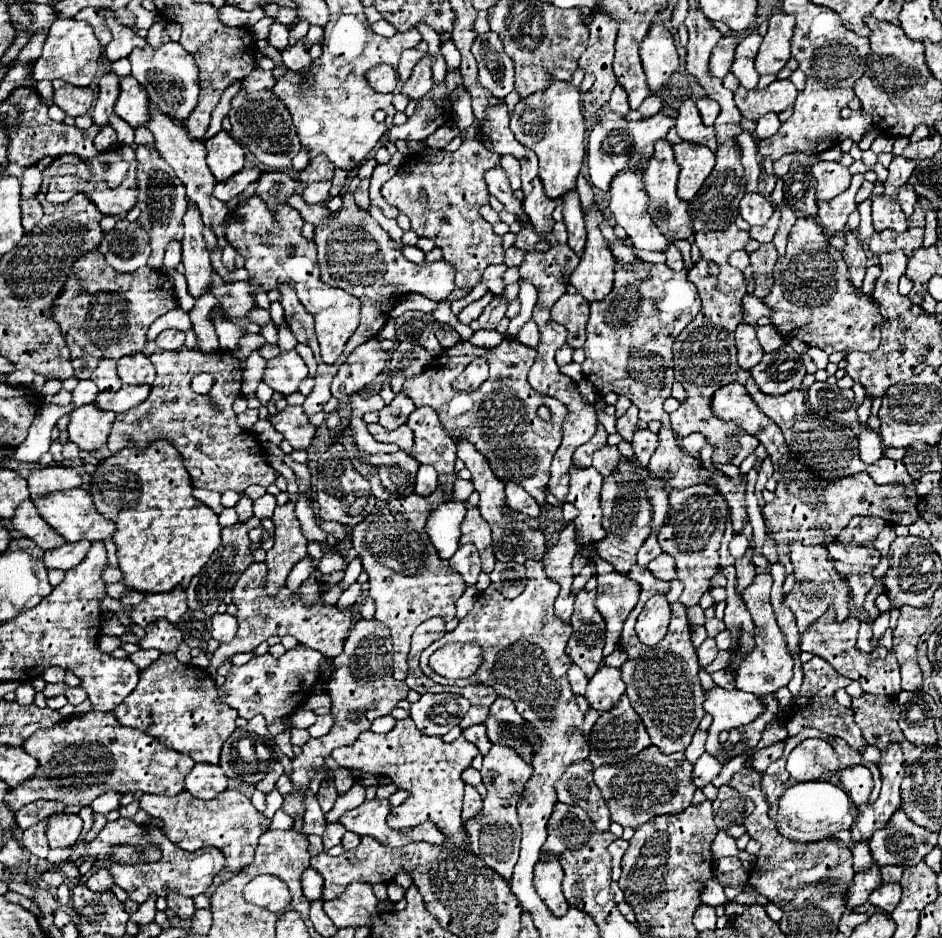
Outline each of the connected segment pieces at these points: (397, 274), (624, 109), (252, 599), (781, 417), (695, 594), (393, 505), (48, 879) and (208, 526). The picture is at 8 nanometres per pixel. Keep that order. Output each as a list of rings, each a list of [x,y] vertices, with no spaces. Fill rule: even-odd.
[[[345,193],[343,207],[315,229],[313,241],[317,243],[321,281],[329,283],[331,287],[341,287],[361,299],[361,325],[347,341],[343,357],[381,331],[381,327],[387,323],[389,311],[397,303],[395,297],[403,297],[405,293],[413,291],[429,299],[443,301],[455,289],[455,269],[449,265],[449,261],[441,259],[421,265],[407,261],[401,255],[399,243],[395,243],[367,211],[361,211],[355,205],[351,193]]]
[[[621,85],[615,87],[615,91],[613,91],[611,99],[609,99],[609,107],[611,107],[611,111],[615,111],[619,115],[629,113],[629,99],[627,99],[627,93],[625,93],[625,89]]]
[[[251,563],[245,573],[237,579],[237,583],[231,587],[231,595],[233,595],[233,603],[237,605],[237,621],[239,621],[239,631],[235,635],[235,639],[227,645],[219,645],[217,651],[213,653],[213,659],[207,667],[207,671],[211,675],[217,673],[219,665],[223,665],[225,661],[231,661],[233,655],[237,653],[249,653],[253,651],[259,643],[267,641],[271,635],[291,635],[295,637],[299,643],[321,651],[325,657],[335,659],[341,651],[343,651],[343,643],[347,639],[347,633],[353,625],[355,613],[357,613],[357,605],[351,605],[347,609],[339,609],[337,605],[327,605],[323,601],[323,593],[319,593],[317,603],[313,605],[305,605],[299,589],[297,593],[293,593],[287,585],[277,589],[277,595],[267,595],[265,593],[265,579],[267,579],[267,565],[263,563]]]
[[[751,379],[744,384],[749,395],[753,397],[753,401],[759,405],[759,409],[779,425],[787,447],[791,451],[799,451],[801,463],[807,469],[811,469],[817,477],[827,479],[827,481],[837,481],[841,477],[847,477],[847,475],[853,475],[859,471],[871,473],[871,465],[865,465],[859,459],[857,435],[853,433],[853,429],[849,425],[837,425],[833,421],[821,419],[815,413],[811,413],[805,405],[805,395],[801,391],[789,391],[785,395],[775,397],[775,395],[761,393],[759,387],[755,385],[755,381],[751,381]]]
[[[693,485],[685,489],[673,489],[669,493],[669,513],[667,521],[659,531],[659,545],[665,553],[673,555],[677,561],[677,579],[685,585],[681,593],[681,603],[693,607],[699,603],[701,595],[709,589],[711,575],[719,569],[719,543],[725,531],[729,507],[727,501],[715,487]]]
[[[439,485],[431,495],[411,493],[393,501],[377,501],[375,509],[353,527],[351,541],[369,575],[369,597],[375,601],[375,619],[389,627],[393,643],[393,677],[405,679],[411,635],[417,625],[431,617],[451,621],[455,601],[465,591],[461,573],[453,571],[447,559],[441,559],[433,547],[425,523],[437,505],[445,501],[445,489]]]
[[[49,869],[49,871],[43,873],[43,881],[47,885],[51,885],[51,887],[59,887],[65,881],[65,875],[61,871],[57,871],[57,869]]]
[[[159,439],[143,449],[137,449],[133,443],[129,443],[119,453],[103,459],[91,475],[91,497],[97,511],[117,523],[113,541],[117,545],[119,569],[125,575],[123,583],[129,589],[141,593],[171,591],[177,585],[185,589],[191,577],[199,573],[199,569],[209,561],[211,553],[219,547],[221,525],[217,523],[217,515],[193,497],[193,485],[183,465],[183,457],[165,439]]]

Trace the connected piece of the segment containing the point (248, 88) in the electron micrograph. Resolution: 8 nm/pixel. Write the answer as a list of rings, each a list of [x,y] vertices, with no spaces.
[[[255,67],[255,69],[241,81],[239,95],[249,95],[249,93],[255,93],[255,91],[261,91],[261,89],[271,89],[271,85],[275,85],[273,73]]]

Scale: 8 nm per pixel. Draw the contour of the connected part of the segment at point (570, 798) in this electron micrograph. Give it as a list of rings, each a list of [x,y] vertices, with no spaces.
[[[587,759],[569,765],[569,769],[557,781],[555,789],[561,803],[581,805],[599,831],[609,829],[609,809],[599,793],[599,787],[593,781],[593,769]]]

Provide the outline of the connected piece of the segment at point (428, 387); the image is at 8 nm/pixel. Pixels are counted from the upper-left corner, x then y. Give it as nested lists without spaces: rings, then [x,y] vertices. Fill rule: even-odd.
[[[503,339],[501,345],[493,349],[475,347],[469,341],[461,341],[445,349],[433,363],[421,373],[403,383],[403,393],[407,393],[413,403],[431,405],[447,433],[455,437],[467,437],[483,455],[487,455],[497,477],[519,481],[527,493],[531,493],[539,505],[545,505],[545,485],[549,477],[551,459],[561,443],[561,425],[567,417],[567,407],[555,397],[543,395],[527,385],[527,373],[537,357],[537,349],[519,343],[517,339]],[[485,355],[489,361],[489,379],[477,391],[457,391],[451,387],[453,379],[471,363],[473,357]],[[547,405],[553,413],[551,421],[541,421],[537,417],[537,407]]]

